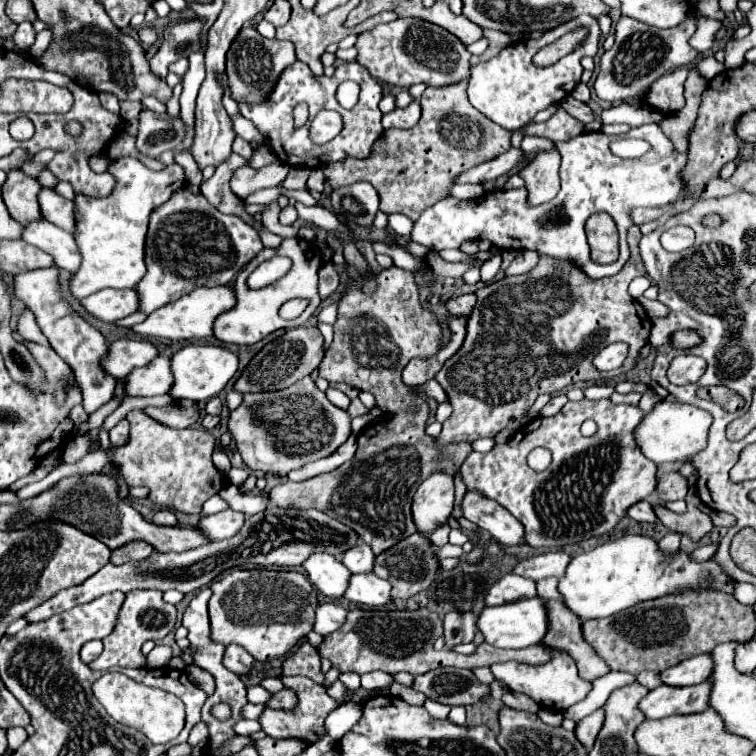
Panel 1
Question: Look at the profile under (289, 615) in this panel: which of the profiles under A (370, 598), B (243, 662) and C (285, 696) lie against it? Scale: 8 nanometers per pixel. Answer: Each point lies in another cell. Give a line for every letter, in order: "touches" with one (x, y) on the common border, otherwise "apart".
A: apart
B: touches (244, 649)
C: apart

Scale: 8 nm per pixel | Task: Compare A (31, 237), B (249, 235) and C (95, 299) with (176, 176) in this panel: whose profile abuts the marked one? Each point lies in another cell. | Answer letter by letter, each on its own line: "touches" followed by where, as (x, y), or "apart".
A: touches (78, 250)
B: touches (146, 234)
C: touches (107, 287)

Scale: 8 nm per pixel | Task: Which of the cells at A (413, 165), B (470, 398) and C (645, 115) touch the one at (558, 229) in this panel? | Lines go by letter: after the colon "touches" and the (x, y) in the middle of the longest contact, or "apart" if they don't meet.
A: touches (428, 207)
B: touches (584, 272)
C: touches (644, 124)

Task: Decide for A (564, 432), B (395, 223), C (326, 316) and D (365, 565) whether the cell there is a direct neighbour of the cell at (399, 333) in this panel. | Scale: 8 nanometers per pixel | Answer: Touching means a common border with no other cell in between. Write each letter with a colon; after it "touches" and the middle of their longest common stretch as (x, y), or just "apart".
A: touches (464, 461)
B: apart
C: touches (336, 312)
D: touches (369, 546)

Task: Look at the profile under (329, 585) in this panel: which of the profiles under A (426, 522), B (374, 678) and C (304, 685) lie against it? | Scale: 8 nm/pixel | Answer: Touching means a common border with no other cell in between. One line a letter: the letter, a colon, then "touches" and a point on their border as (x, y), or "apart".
A: apart
B: apart
C: apart

